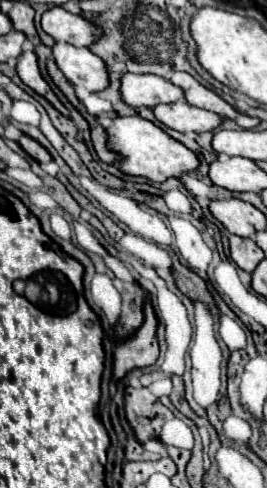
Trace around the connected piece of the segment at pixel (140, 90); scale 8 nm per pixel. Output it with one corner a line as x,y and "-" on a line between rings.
130,74
122,76
122,100
134,108
148,106
154,108
158,104
178,102
182,100
182,88
170,84
170,80
156,74

